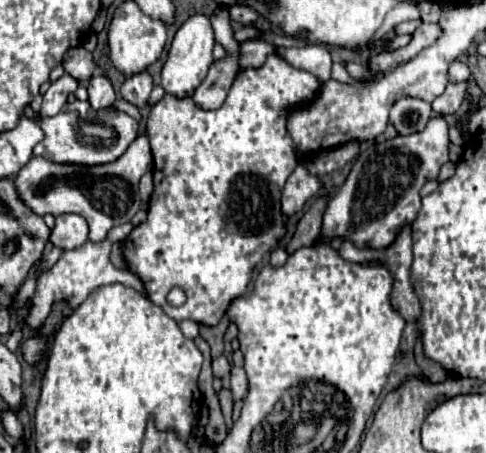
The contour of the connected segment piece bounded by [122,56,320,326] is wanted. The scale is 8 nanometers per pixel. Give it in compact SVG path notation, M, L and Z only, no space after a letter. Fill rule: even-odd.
M268 56L262 68L236 74L228 98L218 110L200 110L190 98L172 100L168 94L152 106L148 116L148 140L154 156L154 194L146 222L136 226L122 244L124 260L130 272L142 280L148 300L176 322L194 320L198 324L216 326L232 300L246 292L254 266L266 252L278 246L286 234L280 194L286 178L298 166L296 156L292 156L292 138L286 130L288 106L306 106L318 94L320 82L314 74L292 68L282 56ZM174 286L184 288L188 296L180 308L166 302L166 294Z

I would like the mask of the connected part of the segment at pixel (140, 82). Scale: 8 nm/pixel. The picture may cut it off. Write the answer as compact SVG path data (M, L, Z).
M140 72L140 74L128 76L128 78L124 80L124 84L122 84L122 88L120 88L120 96L122 96L126 102L142 108L142 106L146 106L152 88L154 88L152 76L150 76L148 72Z

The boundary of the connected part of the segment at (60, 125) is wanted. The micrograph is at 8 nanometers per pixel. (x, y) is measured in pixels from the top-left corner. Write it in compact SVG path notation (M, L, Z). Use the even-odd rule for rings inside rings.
M80 100L66 102L56 116L42 118L38 120L38 124L40 128L44 128L44 140L34 148L34 154L58 164L96 166L114 162L126 152L130 142L138 136L138 122L130 118L126 112L120 112L116 108L94 110L88 102ZM110 128L116 132L116 136L110 136Z

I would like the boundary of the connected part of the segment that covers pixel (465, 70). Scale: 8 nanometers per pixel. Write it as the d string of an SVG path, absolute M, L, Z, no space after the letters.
M454 60L452 64L450 64L450 70L448 70L448 80L450 82L466 82L468 78L470 78L470 68L468 68L468 64L464 64L464 62L460 62L460 60Z

